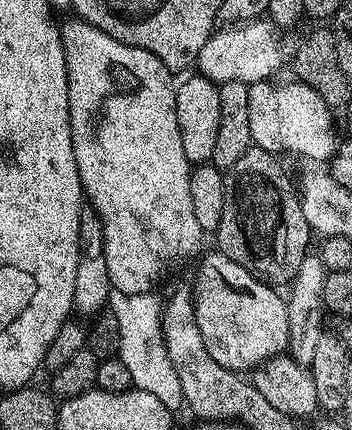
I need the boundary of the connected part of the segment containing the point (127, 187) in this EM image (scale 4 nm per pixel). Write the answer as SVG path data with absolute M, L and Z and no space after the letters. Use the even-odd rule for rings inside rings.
M71 17L71 20L66 24L65 22L61 27L61 34L63 37L63 48L65 49L65 65L67 66L67 84L69 85L69 117L71 118L71 136L73 137L73 153L77 161L77 169L79 176L83 182L83 193L86 202L95 209L105 229L105 265L109 265L109 277L111 278L111 285L114 290L125 293L126 295L146 295L156 290L155 286L174 269L178 263L183 263L195 250L199 247L199 242L205 239L205 233L201 229L201 225L197 225L197 217L193 213L193 197L189 197L189 181L191 180L191 173L193 170L192 164L188 163L185 157L185 149L181 149L181 133L177 129L177 113L175 112L175 88L176 84L171 83L173 79L172 72L167 70L167 66L161 62L157 57L153 57L153 53L149 53L145 49L137 49L125 45L121 41L117 41L113 37L109 37L109 33L101 33L101 29L97 29L91 23L87 23L84 19L78 17Z

